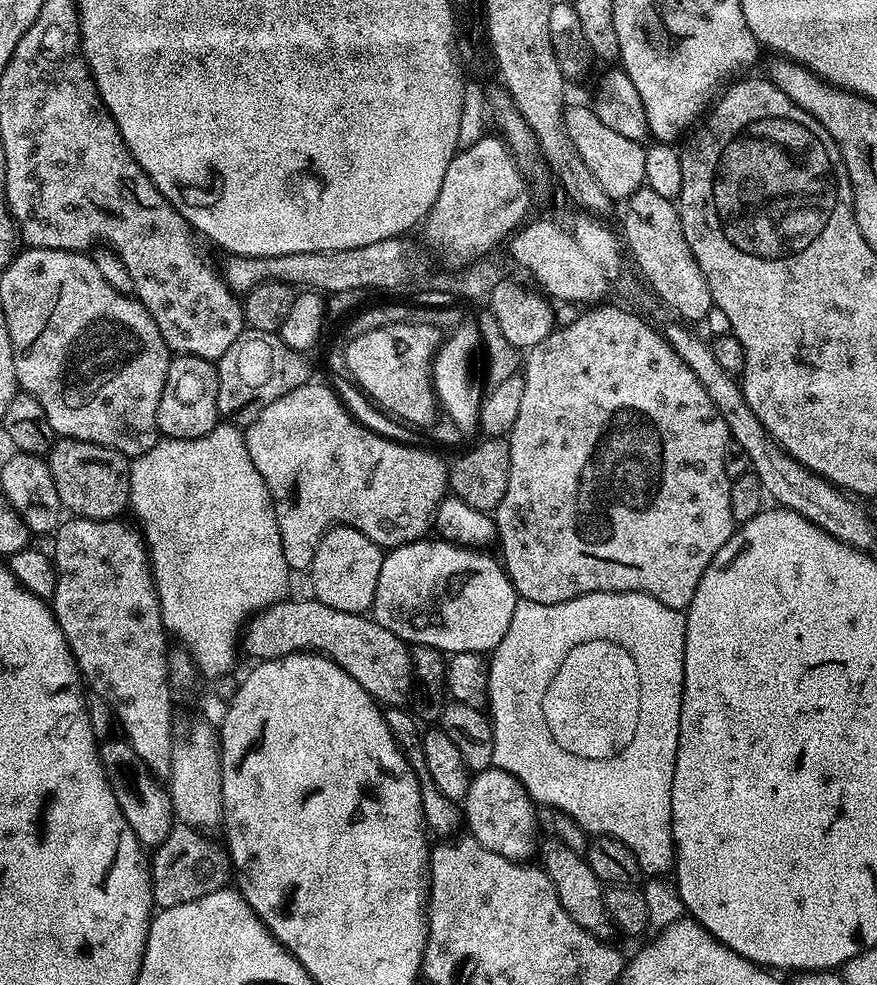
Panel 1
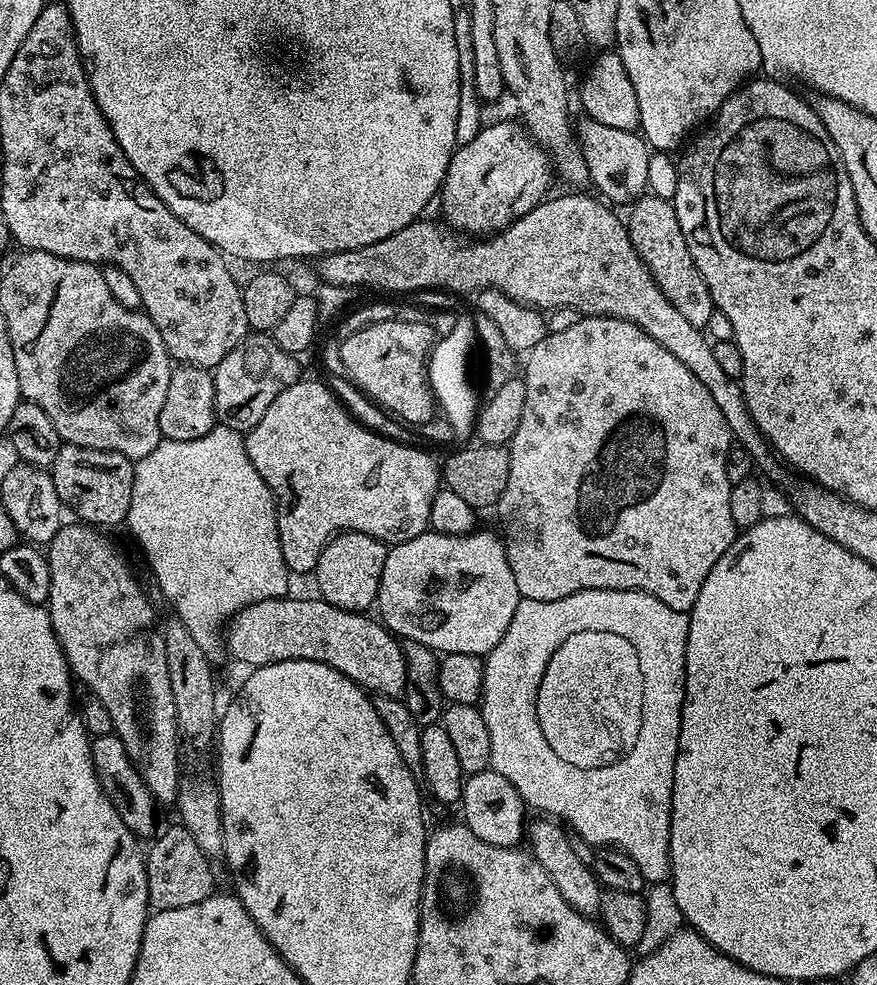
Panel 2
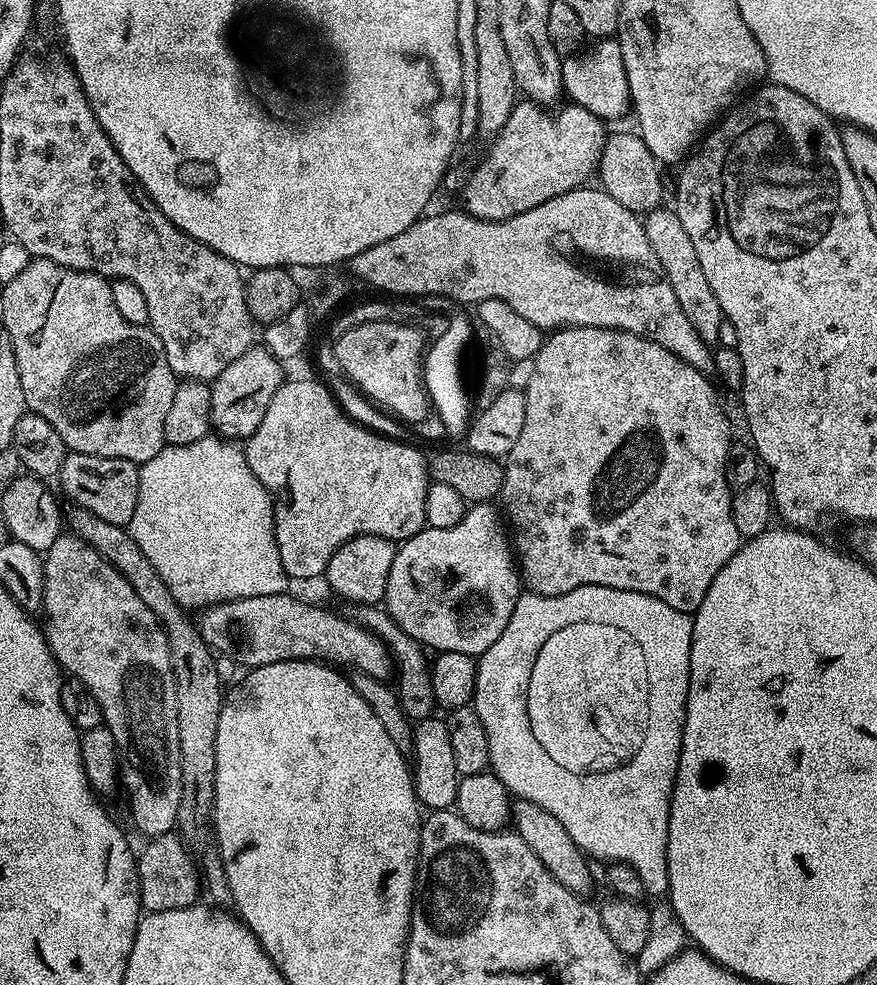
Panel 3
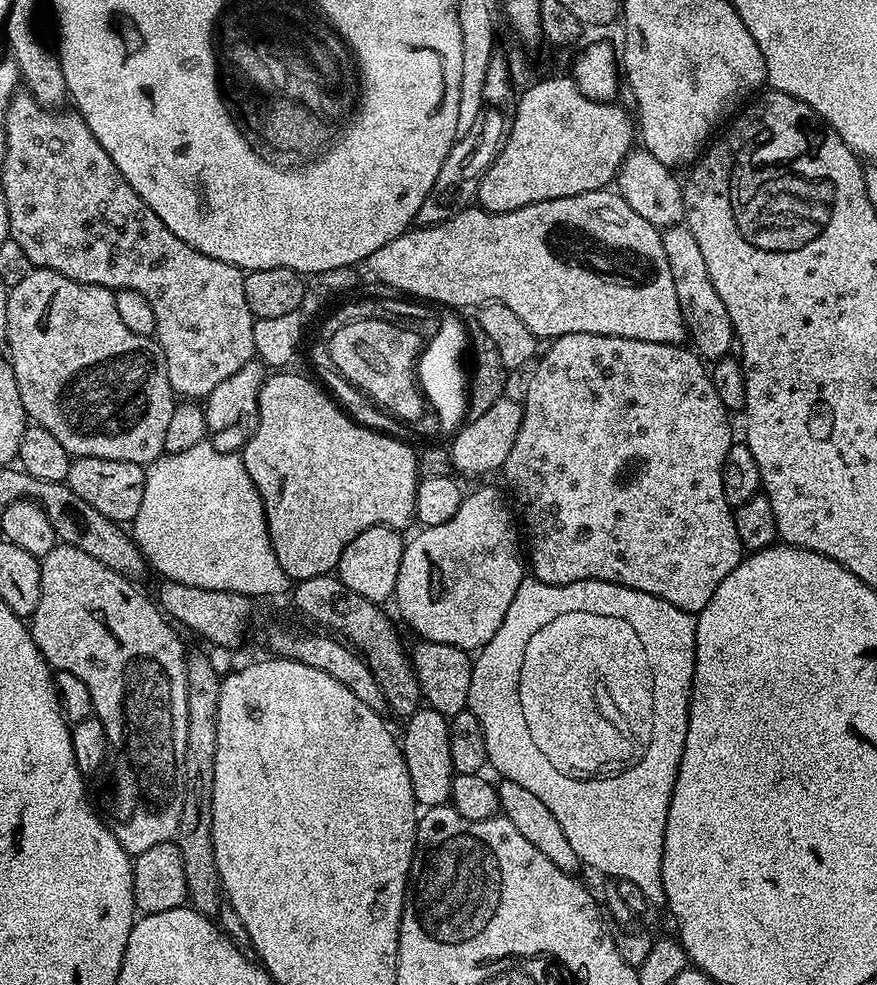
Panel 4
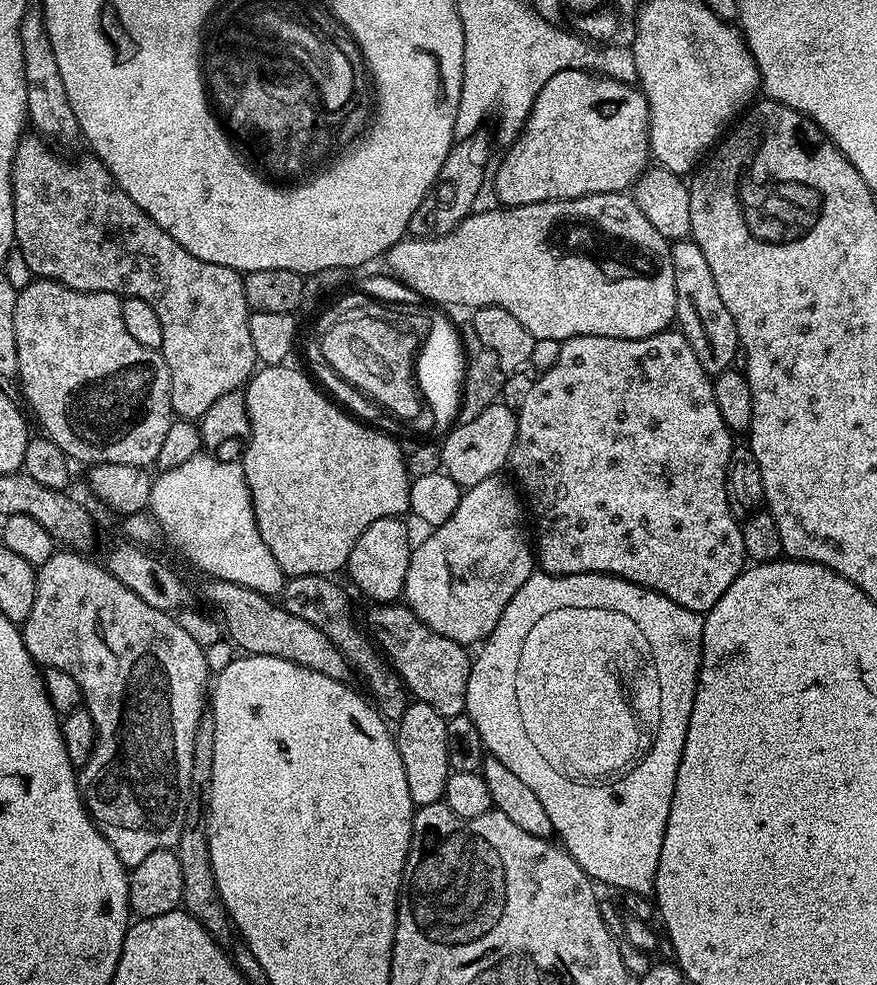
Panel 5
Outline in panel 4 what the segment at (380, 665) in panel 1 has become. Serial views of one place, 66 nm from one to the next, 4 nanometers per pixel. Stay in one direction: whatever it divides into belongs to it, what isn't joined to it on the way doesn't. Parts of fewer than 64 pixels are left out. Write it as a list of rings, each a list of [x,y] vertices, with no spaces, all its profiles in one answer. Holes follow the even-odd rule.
[[[164,580],[161,585],[159,607],[177,625],[185,624],[190,631],[197,632],[204,640],[209,640],[209,645],[238,649],[240,639],[248,628],[248,619],[252,616],[253,597],[243,596],[237,592],[202,590],[173,580]]]

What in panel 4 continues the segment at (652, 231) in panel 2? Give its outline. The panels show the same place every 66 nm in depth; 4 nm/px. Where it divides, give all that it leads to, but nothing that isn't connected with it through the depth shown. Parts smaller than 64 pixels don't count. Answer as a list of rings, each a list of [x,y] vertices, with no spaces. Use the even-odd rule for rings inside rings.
[[[683,223],[673,224],[663,229],[666,262],[670,262],[670,270],[674,274],[674,290],[678,293],[678,306],[684,315],[684,326],[691,347],[705,361],[723,360],[734,348],[734,333],[730,314],[726,314],[726,306],[722,298],[718,298],[718,290],[714,290],[714,282],[710,282],[710,273],[706,270],[706,262],[702,262],[702,250],[698,250],[698,242],[694,242],[694,234]]]

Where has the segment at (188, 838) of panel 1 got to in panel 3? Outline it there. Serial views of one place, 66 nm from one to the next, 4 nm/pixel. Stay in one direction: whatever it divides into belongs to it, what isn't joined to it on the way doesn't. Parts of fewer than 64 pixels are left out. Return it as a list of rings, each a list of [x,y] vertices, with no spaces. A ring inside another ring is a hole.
[[[165,834],[149,839],[144,849],[139,849],[136,861],[138,886],[140,887],[140,906],[145,913],[165,912],[188,908],[197,903],[202,892],[202,872],[192,861],[189,845],[179,835]]]

